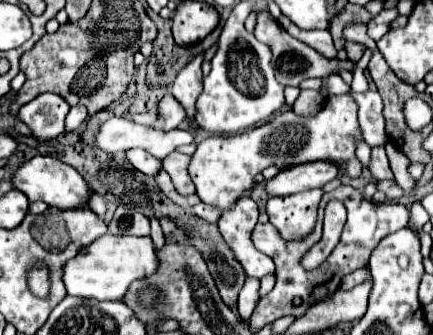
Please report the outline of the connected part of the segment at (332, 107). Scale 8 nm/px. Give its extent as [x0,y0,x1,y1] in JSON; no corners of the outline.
[187,94,361,210]

